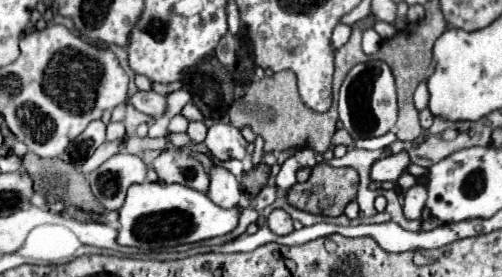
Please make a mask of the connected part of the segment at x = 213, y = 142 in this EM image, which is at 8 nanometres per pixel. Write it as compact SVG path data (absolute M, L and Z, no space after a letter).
M226 122L212 124L208 128L208 136L204 144L212 152L212 156L218 160L230 160L230 158L242 160L246 156L246 146L248 146L240 130Z

